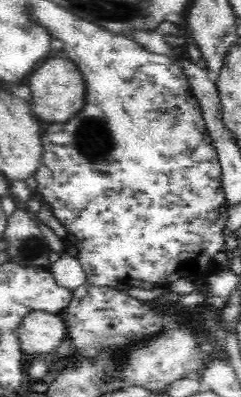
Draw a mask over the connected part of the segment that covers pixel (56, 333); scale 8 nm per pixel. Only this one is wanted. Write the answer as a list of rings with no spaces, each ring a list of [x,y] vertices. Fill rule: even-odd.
[[[31,310],[18,327],[24,357],[51,355],[65,338],[65,330],[67,324],[62,315]]]

